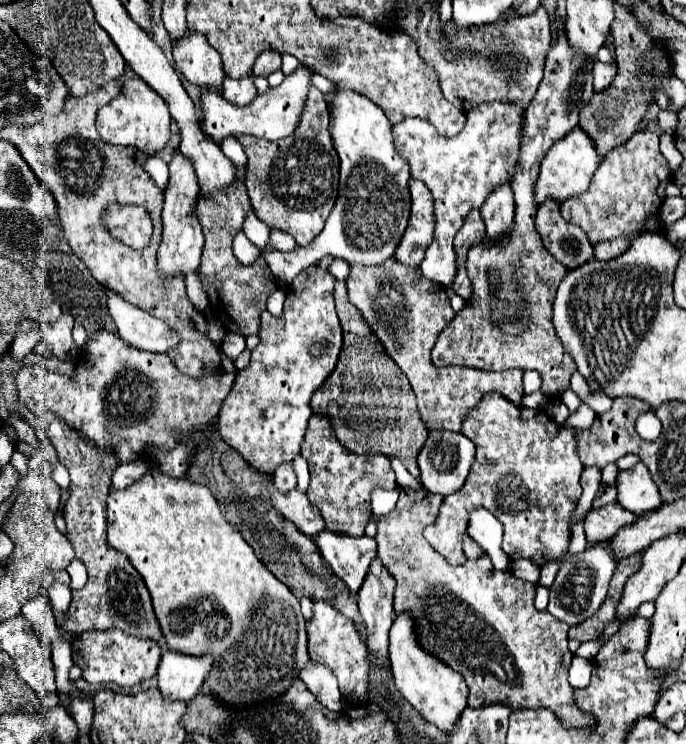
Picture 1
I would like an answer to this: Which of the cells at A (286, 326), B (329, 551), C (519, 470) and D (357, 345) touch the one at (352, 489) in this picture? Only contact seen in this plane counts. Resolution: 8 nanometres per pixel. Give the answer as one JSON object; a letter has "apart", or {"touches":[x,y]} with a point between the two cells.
{"A":{"touches":[304,433]},"B":{"touches":[343,533]},"C":"apart","D":{"touches":[341,442]}}

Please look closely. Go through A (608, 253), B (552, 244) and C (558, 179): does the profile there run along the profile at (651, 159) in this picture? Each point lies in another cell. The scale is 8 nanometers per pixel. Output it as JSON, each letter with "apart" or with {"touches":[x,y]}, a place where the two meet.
{"A":{"touches":[613,238]},"B":{"touches":[575,224]},"C":{"touches":[587,187]}}

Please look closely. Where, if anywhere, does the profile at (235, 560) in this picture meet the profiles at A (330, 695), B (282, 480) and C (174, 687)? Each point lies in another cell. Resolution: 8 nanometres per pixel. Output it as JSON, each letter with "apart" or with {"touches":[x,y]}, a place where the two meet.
{"A":{"touches":[303,668]},"B":"apart","C":{"touches":[194,655]}}

